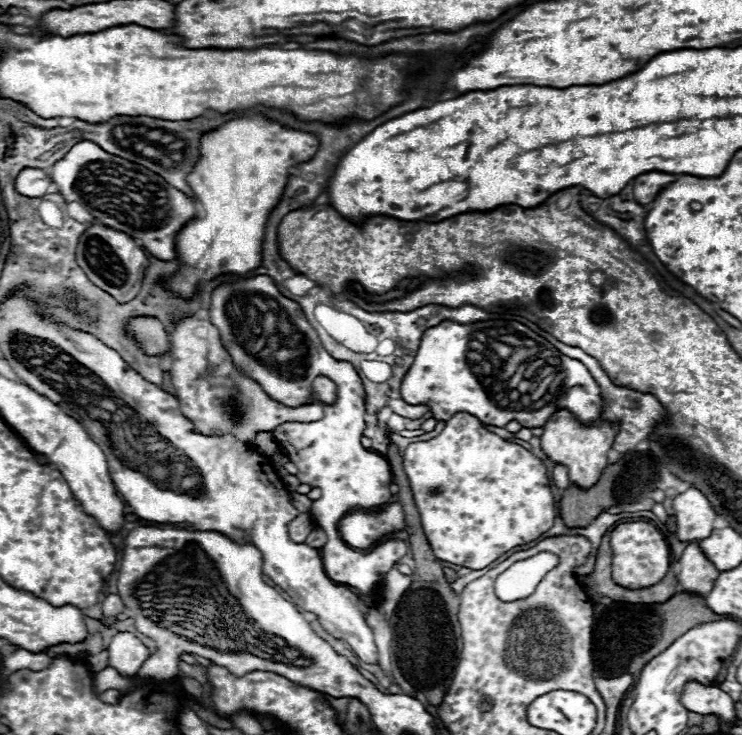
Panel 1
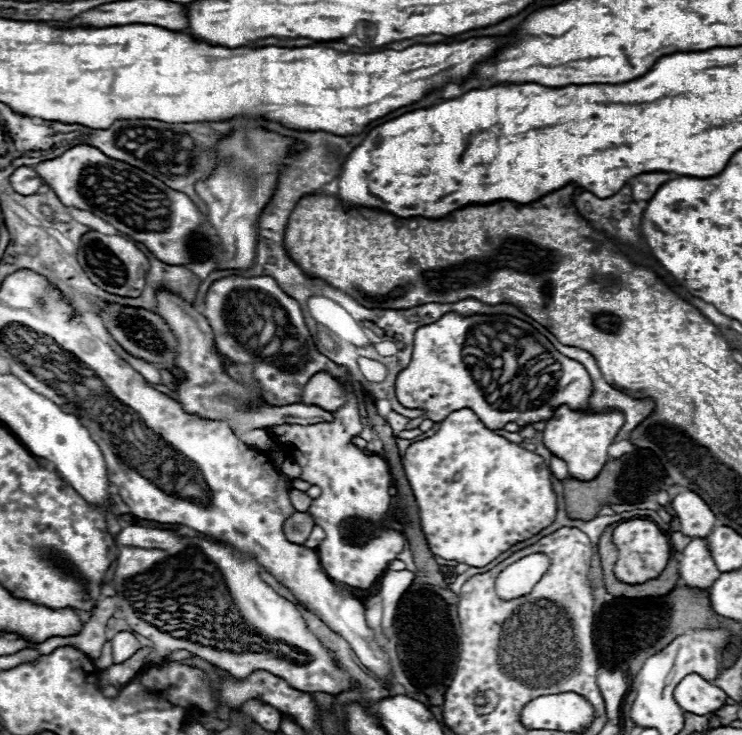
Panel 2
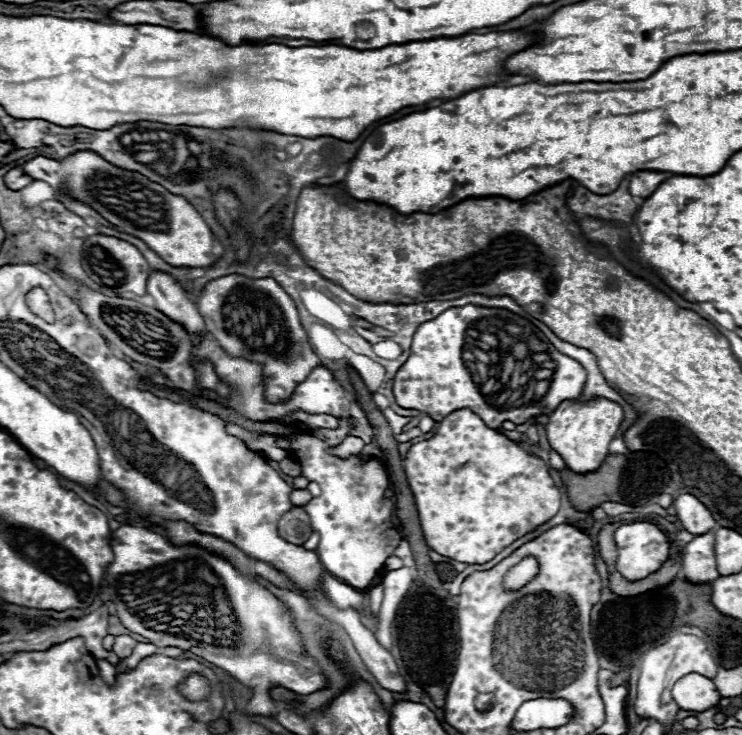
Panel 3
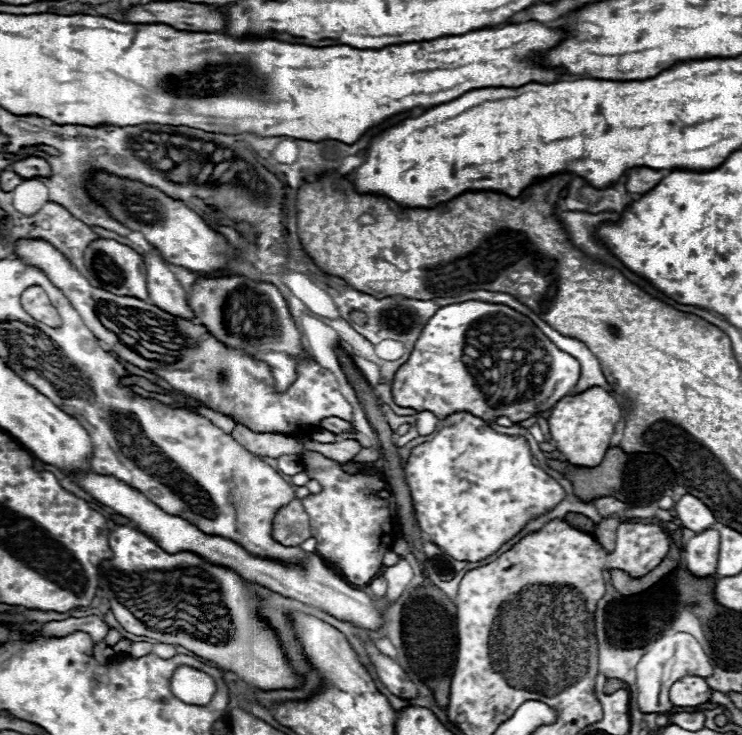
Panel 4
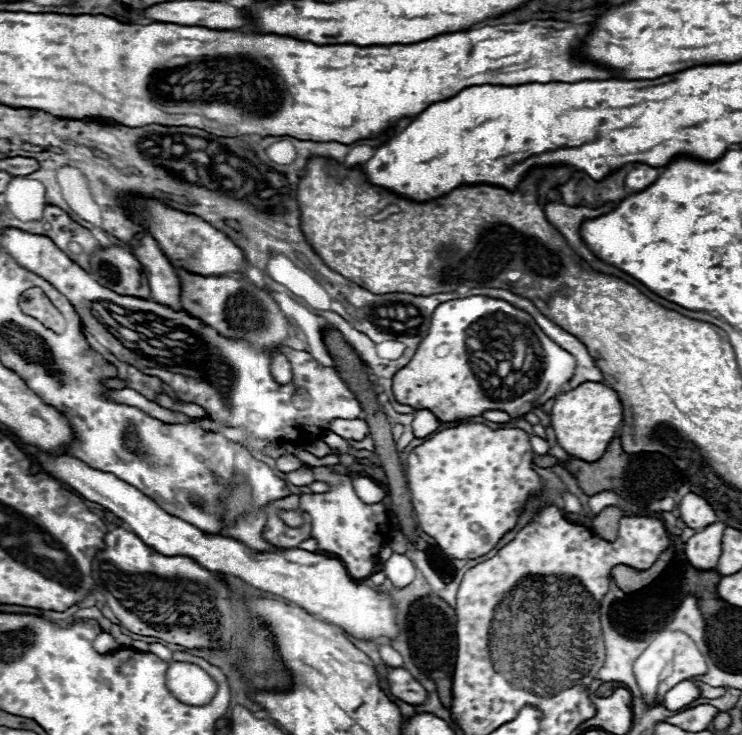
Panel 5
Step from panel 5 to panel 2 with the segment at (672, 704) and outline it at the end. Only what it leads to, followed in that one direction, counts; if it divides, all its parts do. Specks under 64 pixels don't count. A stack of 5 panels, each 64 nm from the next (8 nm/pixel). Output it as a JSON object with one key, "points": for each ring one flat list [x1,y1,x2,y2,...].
{"points":[[688,674,682,678,674,690,674,698,684,712,710,714,726,704,726,694,712,682,700,678,698,674]]}

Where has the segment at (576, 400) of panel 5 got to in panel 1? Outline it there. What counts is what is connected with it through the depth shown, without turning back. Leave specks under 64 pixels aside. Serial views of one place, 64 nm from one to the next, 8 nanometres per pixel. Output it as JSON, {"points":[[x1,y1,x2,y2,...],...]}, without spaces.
{"points":[[556,410,552,414,552,418,544,424,542,450,554,462,560,462,568,468,568,476,570,476,572,484,578,484,582,488,590,488,594,482,598,482,602,470,608,464,608,450,612,448,612,442,616,438,616,430,620,430,620,422,582,424,568,410]]}

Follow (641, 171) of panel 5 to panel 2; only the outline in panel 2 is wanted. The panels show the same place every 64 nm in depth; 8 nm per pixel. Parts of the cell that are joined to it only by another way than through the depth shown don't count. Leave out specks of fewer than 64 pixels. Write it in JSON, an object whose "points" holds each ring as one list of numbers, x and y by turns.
{"points":[[642,172,630,180,632,198,650,200,656,194,656,190,672,178,676,178,676,174,672,174,672,172]]}

